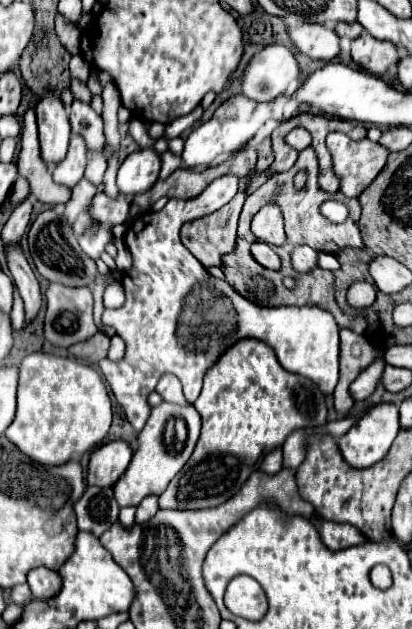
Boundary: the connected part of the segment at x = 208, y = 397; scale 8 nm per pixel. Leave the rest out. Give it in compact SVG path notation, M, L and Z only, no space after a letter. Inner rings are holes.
M242 340L234 344L226 354L222 354L222 358L210 368L210 372L206 372L204 388L198 400L194 402L194 408L202 416L202 434L186 466L160 494L158 506L162 510L202 510L224 504L240 490L240 486L252 474L252 470L246 468L248 462L254 464L264 454L272 452L274 448L280 448L294 430L322 426L328 418L326 396L318 390L318 386L304 376L286 372L278 364L272 348L258 340Z

